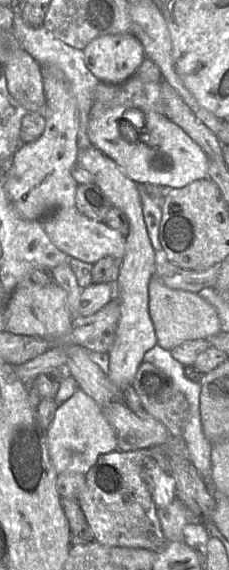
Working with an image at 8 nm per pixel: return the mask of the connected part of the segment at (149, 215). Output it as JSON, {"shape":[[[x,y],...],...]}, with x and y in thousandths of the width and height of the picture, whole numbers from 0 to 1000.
{"shape":[[[620,321],[598,325],[603,325],[603,337],[620,356],[629,389],[638,395],[638,402],[659,430],[681,446],[681,460],[690,460],[694,454],[721,454],[716,439],[694,421],[694,396],[707,384],[707,353],[725,340],[725,333],[747,332],[747,328],[672,325],[659,321]]]}

